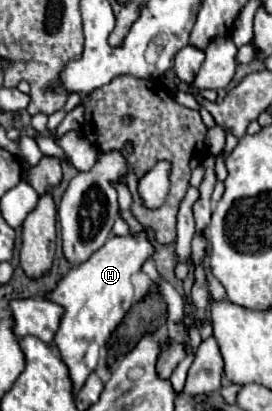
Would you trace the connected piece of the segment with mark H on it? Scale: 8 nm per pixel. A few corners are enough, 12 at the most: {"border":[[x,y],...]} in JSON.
{"border":[[145,234],[111,236],[45,300],[73,394],[133,306]]}

